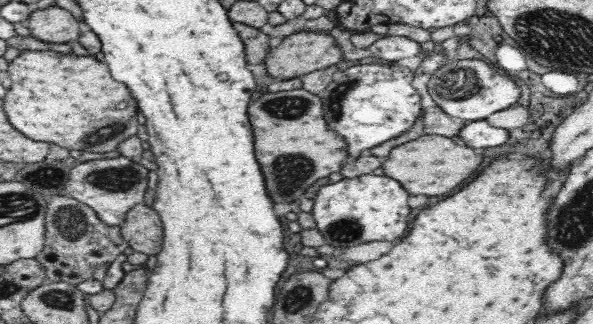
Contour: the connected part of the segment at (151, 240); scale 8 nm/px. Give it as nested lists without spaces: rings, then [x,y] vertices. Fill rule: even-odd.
[[[143,202],[131,208],[121,225],[121,236],[134,252],[158,255],[163,246],[163,225],[159,214]]]

